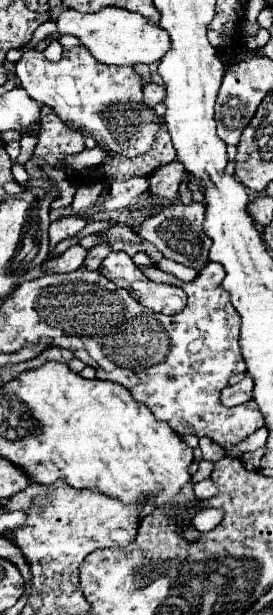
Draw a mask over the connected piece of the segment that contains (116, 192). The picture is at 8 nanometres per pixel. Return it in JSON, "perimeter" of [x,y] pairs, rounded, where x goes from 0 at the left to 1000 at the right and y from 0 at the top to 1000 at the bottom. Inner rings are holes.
{"perimeter":[[[487,286],[451,296],[414,296],[385,312],[385,328],[370,332],[370,341],[451,341],[473,332],[495,332],[509,319],[524,319],[538,309],[546,296],[516,286]]]}

